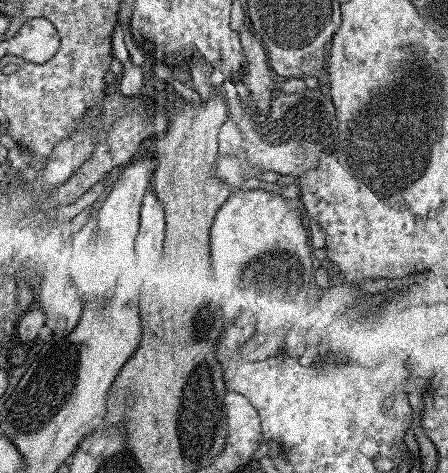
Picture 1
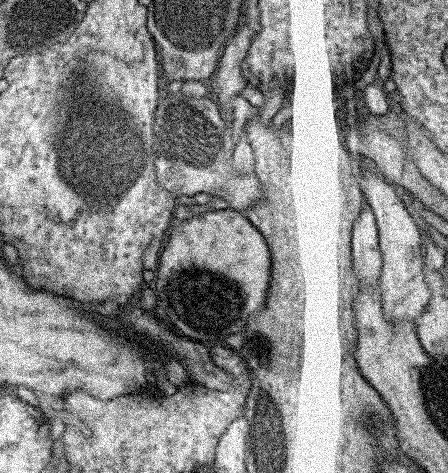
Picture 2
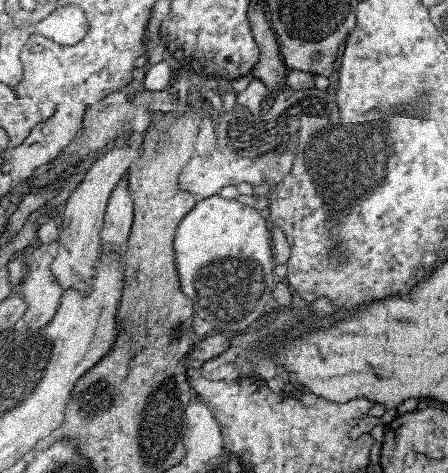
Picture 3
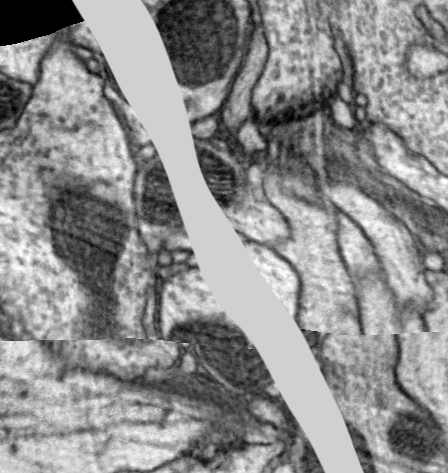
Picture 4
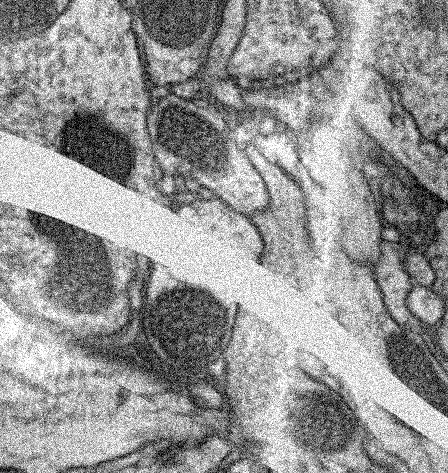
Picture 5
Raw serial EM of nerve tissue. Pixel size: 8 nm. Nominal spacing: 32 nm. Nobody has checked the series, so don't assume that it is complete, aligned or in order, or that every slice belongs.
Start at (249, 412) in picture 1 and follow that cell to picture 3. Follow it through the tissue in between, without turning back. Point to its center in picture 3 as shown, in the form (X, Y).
(203, 444)

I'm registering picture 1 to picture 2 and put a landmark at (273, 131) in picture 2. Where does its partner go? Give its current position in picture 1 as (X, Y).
(200, 111)

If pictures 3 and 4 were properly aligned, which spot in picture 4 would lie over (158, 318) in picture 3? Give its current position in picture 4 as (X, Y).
(355, 357)

